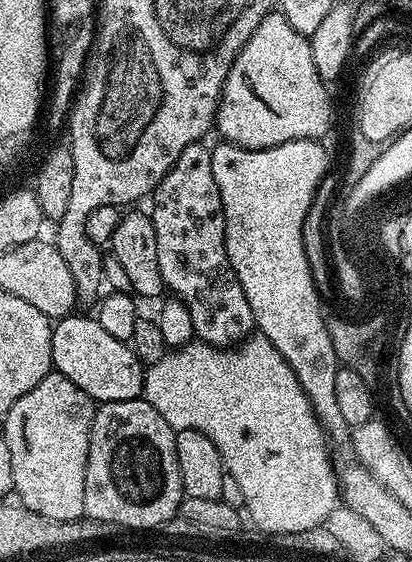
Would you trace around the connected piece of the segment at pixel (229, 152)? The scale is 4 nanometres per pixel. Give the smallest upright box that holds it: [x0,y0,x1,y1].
[210,139,348,438]

